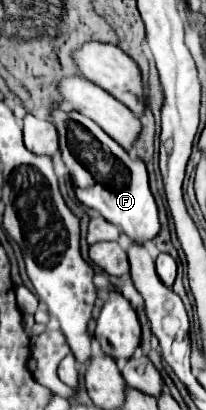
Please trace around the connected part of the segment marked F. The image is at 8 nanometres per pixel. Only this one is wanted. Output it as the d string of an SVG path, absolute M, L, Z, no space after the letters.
M54 104L50 120L58 130L62 160L64 160L66 168L70 170L70 178L74 182L78 200L82 204L94 208L96 212L100 212L108 222L116 224L130 240L136 240L136 242L152 240L160 230L160 222L158 222L158 208L156 208L154 196L152 196L150 186L148 186L148 172L146 172L144 162L140 158L132 160L130 154L118 142L114 142L96 122L92 122L90 118L86 118L86 116L74 112L74 110L64 112L60 106Z

